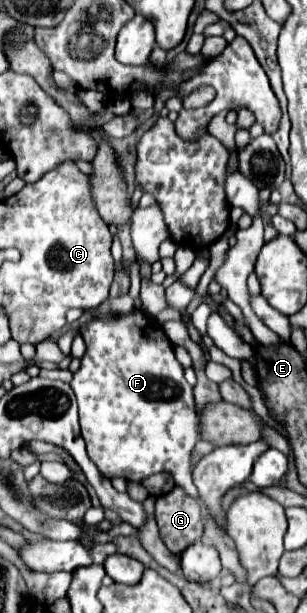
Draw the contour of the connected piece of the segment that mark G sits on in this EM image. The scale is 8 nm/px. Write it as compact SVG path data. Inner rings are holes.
M175 486L169 494L157 498L155 518L161 538L173 554L183 552L187 544L203 536L201 506L179 486Z

